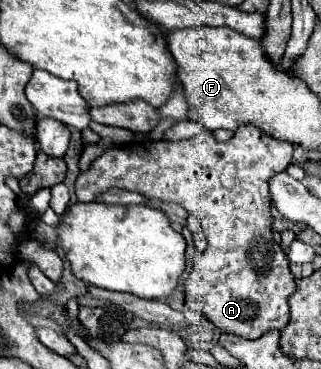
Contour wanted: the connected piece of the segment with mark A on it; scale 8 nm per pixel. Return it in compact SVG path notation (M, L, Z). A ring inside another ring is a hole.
M254 124L240 126L232 140L216 142L210 130L204 130L188 140L160 140L160 142L134 142L128 146L108 148L102 156L98 156L90 170L80 174L76 180L76 196L80 202L94 202L98 194L108 192L112 188L138 192L148 198L178 202L190 214L198 216L202 232L208 238L208 248L198 254L194 270L186 282L186 298L188 306L196 312L204 312L210 324L218 328L222 334L236 334L242 338L260 338L268 334L268 330L282 330L288 324L288 296L296 290L296 282L290 274L290 262L282 252L280 244L272 238L272 214L270 214L270 192L268 180L284 172L292 158L292 144L284 140L276 140L270 134L264 134Z

